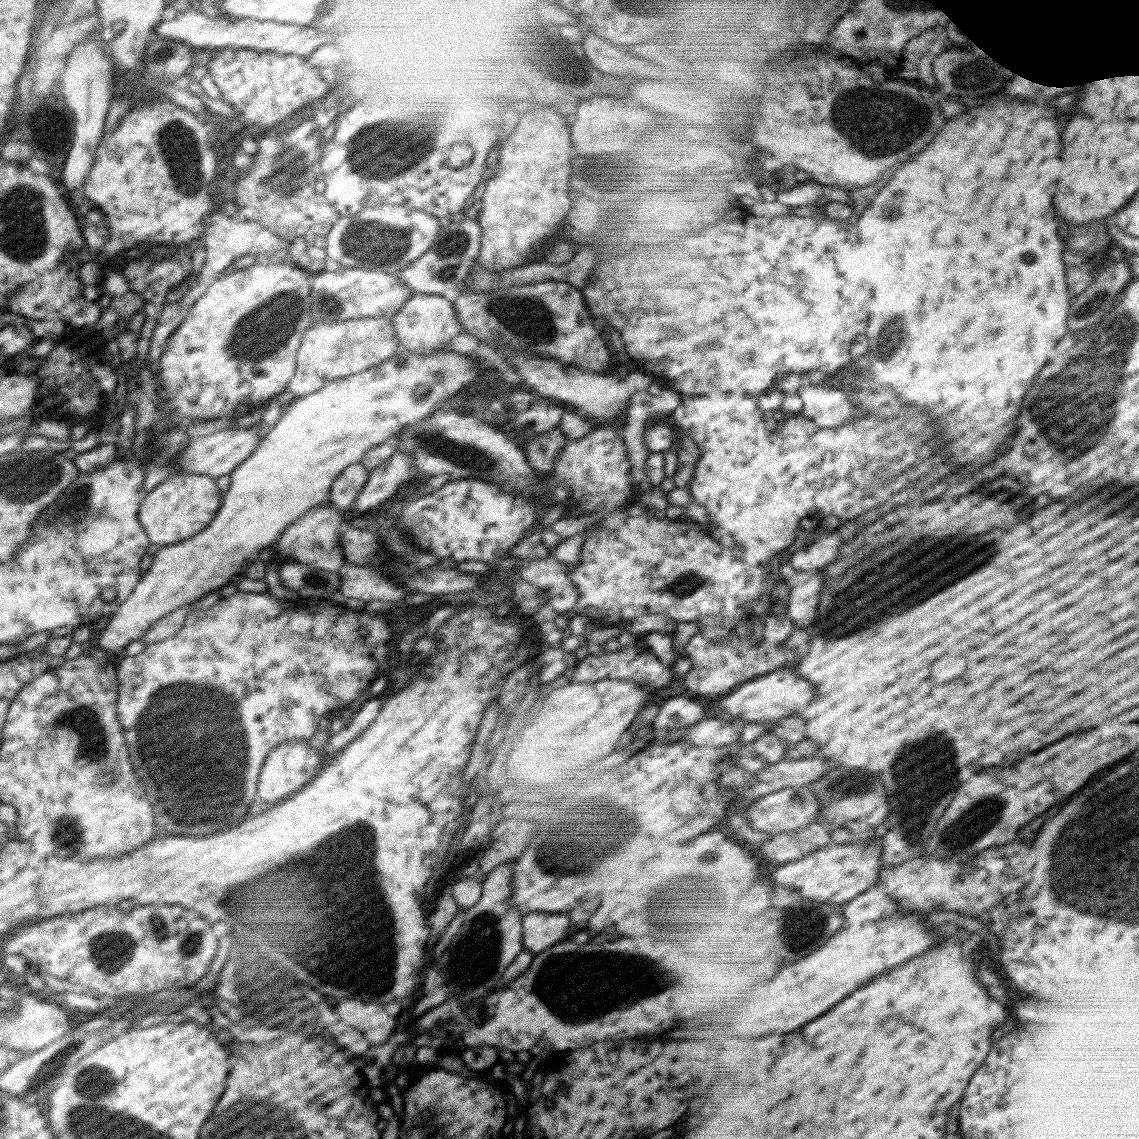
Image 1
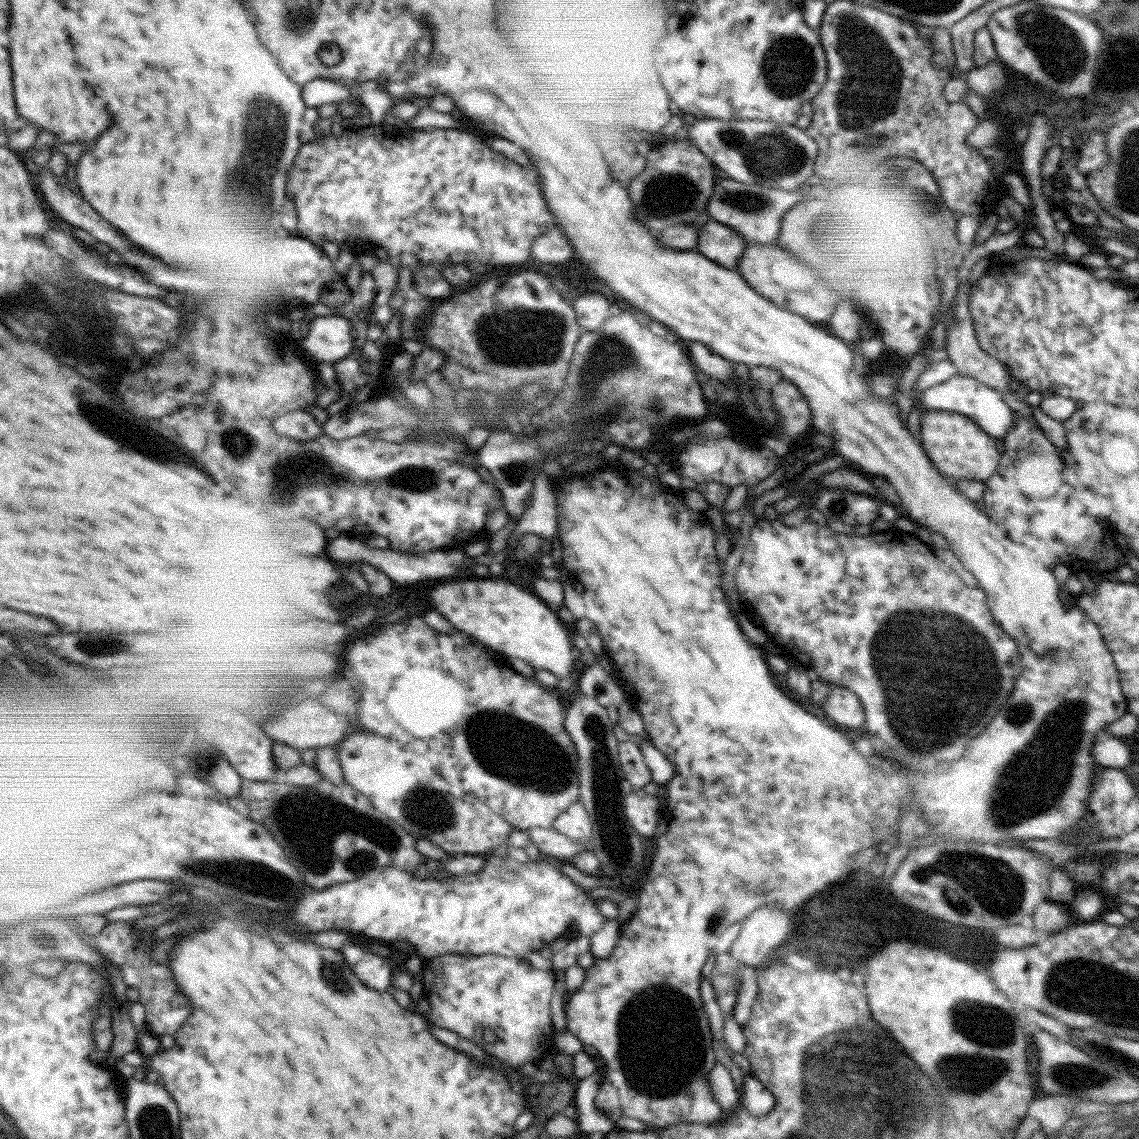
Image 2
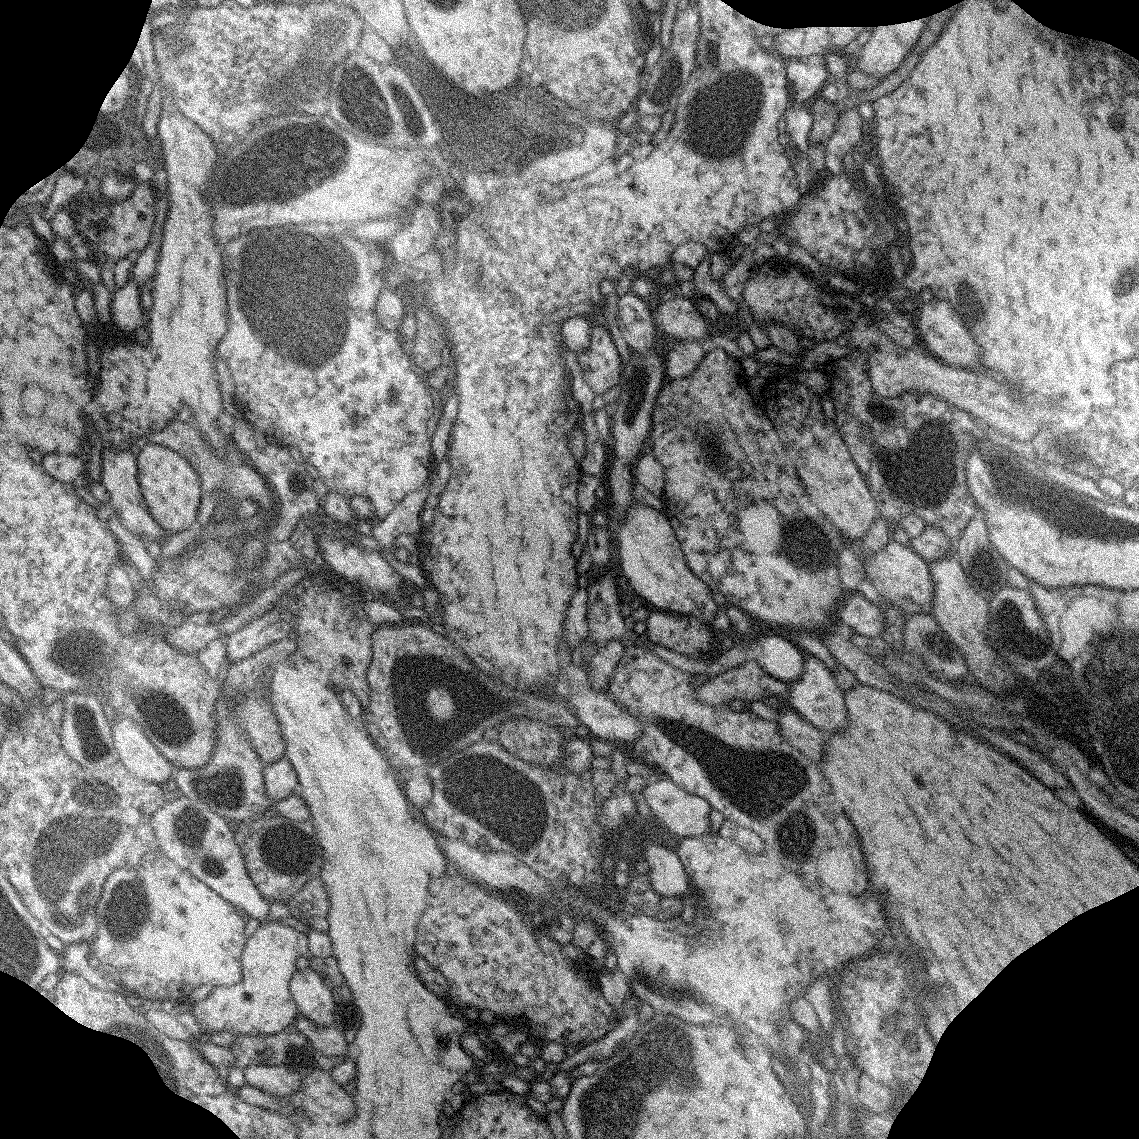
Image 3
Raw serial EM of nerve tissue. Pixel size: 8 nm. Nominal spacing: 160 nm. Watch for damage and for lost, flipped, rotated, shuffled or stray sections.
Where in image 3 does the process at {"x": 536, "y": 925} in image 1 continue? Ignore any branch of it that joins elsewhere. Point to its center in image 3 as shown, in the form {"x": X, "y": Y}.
{"x": 683, "y": 360}

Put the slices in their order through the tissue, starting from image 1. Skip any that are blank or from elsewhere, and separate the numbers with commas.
1, 2, 3

